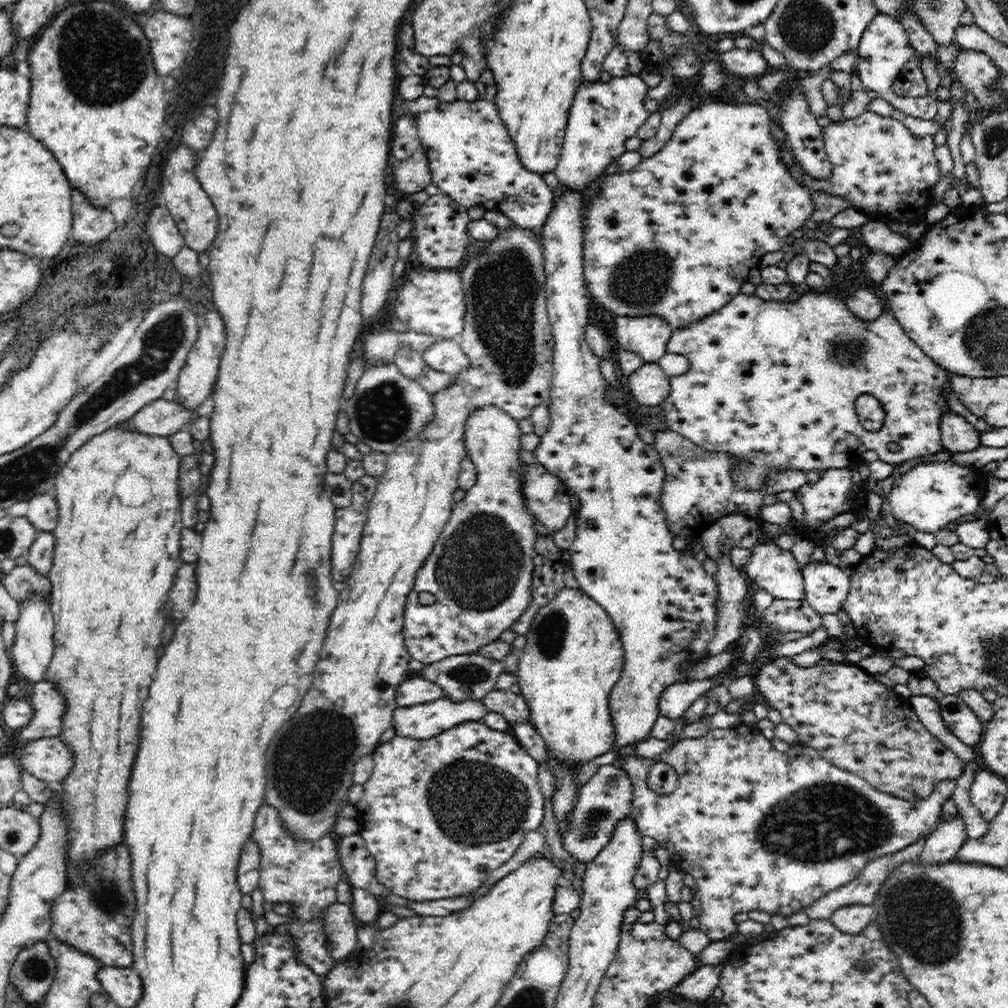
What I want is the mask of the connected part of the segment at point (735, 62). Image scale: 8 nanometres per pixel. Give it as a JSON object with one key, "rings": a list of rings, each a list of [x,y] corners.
{"rings":[[[738,47],[721,53],[720,64],[728,72],[744,79],[762,75],[768,66],[764,55],[757,48],[746,50]]]}

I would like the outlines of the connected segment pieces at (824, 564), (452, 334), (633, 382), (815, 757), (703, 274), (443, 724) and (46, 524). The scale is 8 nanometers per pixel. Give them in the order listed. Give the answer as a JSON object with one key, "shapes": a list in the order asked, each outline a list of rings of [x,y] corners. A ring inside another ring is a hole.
{"shapes":[[[[823,559],[808,563],[802,573],[808,604],[822,615],[837,613],[850,592],[850,579],[842,567]]],[[[416,268],[408,270],[404,284],[396,292],[394,314],[408,330],[418,334],[430,334],[440,339],[457,338],[465,324],[466,303],[464,292],[457,270],[448,268]]],[[[644,363],[628,376],[628,393],[643,406],[658,406],[668,398],[671,377],[658,363]]],[[[739,722],[727,728],[709,728],[707,724],[705,724],[707,727],[706,734],[702,734],[698,738],[680,738],[672,746],[663,750],[661,754],[654,756],[654,758],[643,758],[635,754],[620,757],[620,765],[628,774],[635,788],[631,814],[635,820],[636,827],[638,827],[638,833],[641,836],[649,836],[650,839],[656,840],[660,848],[668,850],[672,864],[678,865],[682,871],[687,872],[696,881],[701,905],[699,929],[716,941],[726,939],[736,931],[736,922],[733,918],[735,914],[740,914],[740,912],[748,913],[750,910],[763,910],[769,913],[770,916],[778,914],[786,917],[797,912],[803,912],[818,898],[824,897],[828,892],[846,886],[857,876],[860,876],[864,866],[871,860],[892,855],[919,840],[926,840],[936,830],[937,824],[940,818],[942,818],[942,806],[945,805],[948,798],[953,796],[954,789],[956,788],[955,779],[948,778],[940,781],[928,798],[909,801],[908,799],[898,798],[896,795],[876,790],[860,775],[834,766],[828,760],[821,758],[814,750],[810,750],[810,747],[806,747],[801,743],[797,743],[797,746],[790,747],[785,752],[780,752],[774,749],[771,739],[762,735],[761,730],[757,726],[743,726]],[[658,762],[668,763],[678,773],[679,785],[675,791],[672,791],[672,794],[658,795],[648,788],[646,784],[646,776],[648,776],[650,767]]],[[[710,103],[702,105],[699,109],[693,110],[688,113],[686,118],[680,121],[680,124],[674,129],[672,138],[668,142],[667,146],[664,146],[660,153],[652,155],[652,158],[645,159],[638,164],[633,170],[629,172],[622,172],[612,175],[605,175],[602,177],[598,184],[600,185],[600,190],[595,192],[595,195],[590,195],[589,197],[589,207],[588,213],[586,214],[586,225],[583,236],[583,280],[586,284],[586,291],[591,294],[592,297],[596,299],[598,308],[604,308],[608,312],[612,312],[617,316],[628,316],[628,317],[639,317],[652,315],[654,317],[660,317],[674,329],[683,329],[692,323],[702,320],[704,317],[710,316],[715,312],[718,312],[724,308],[725,304],[728,304],[735,296],[744,292],[749,288],[747,283],[747,277],[749,271],[752,268],[758,266],[761,262],[763,256],[768,254],[768,252],[778,252],[787,243],[788,239],[791,239],[791,234],[793,230],[806,229],[807,221],[811,220],[813,213],[815,212],[815,205],[812,201],[812,195],[810,192],[806,191],[796,180],[793,180],[791,174],[787,170],[787,167],[781,162],[781,157],[779,156],[779,144],[775,142],[774,137],[770,134],[770,112],[762,106],[752,106],[750,104],[738,104],[738,103]]],[[[442,698],[410,707],[396,707],[391,726],[400,737],[424,740],[442,734],[460,722],[481,720],[486,713],[482,701],[466,700],[455,704]]],[[[53,492],[44,493],[31,498],[27,515],[32,526],[40,532],[53,532],[56,528],[59,512]]]]}

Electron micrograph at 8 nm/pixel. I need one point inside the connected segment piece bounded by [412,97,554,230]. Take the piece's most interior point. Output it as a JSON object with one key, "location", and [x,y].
{"location":[471,157]}

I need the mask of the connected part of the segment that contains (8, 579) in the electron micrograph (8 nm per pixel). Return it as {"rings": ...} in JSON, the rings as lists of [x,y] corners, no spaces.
{"rings":[[[15,566],[7,575],[2,575],[1,583],[18,602],[22,602],[30,592],[39,592],[49,598],[50,579],[27,566]]]}

